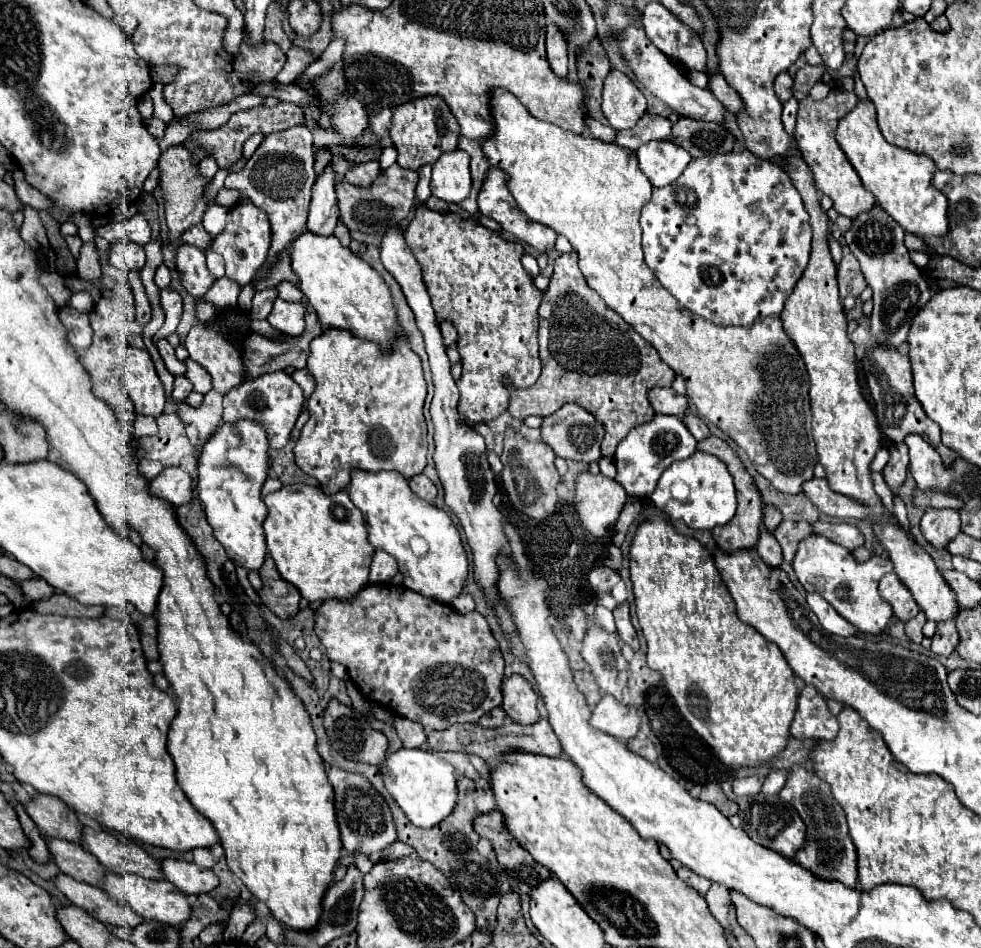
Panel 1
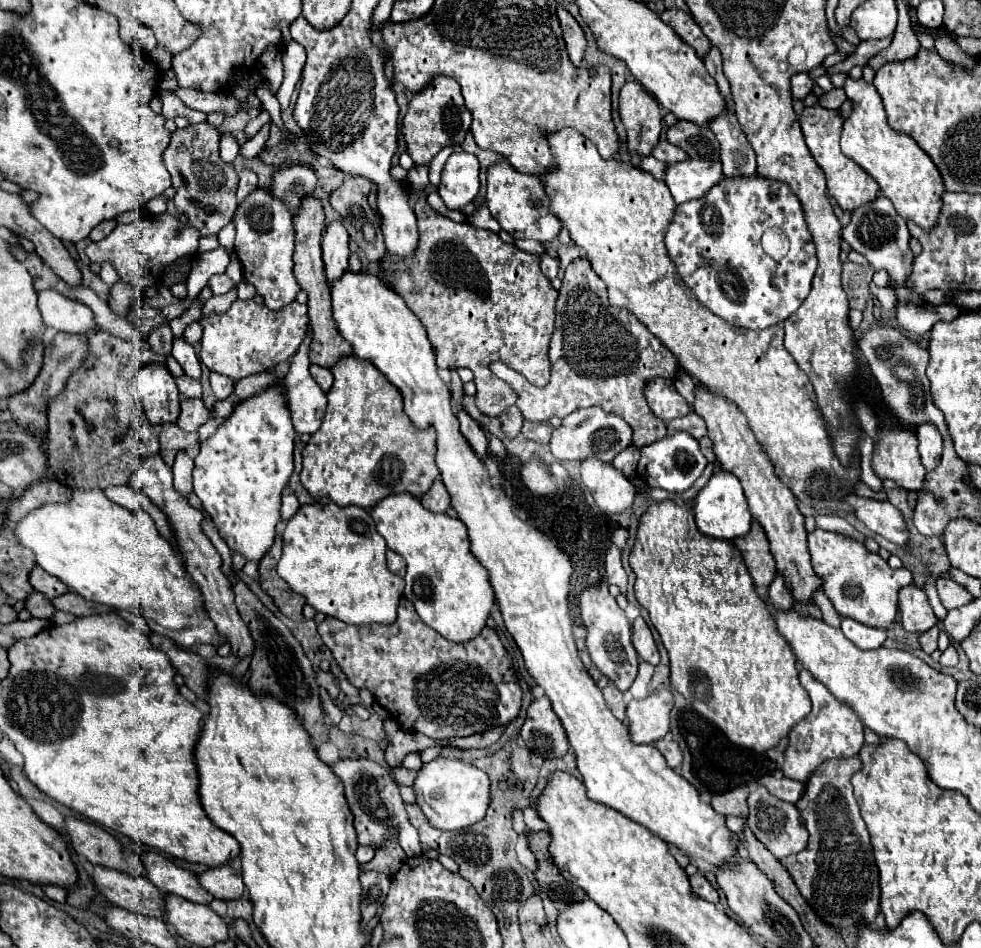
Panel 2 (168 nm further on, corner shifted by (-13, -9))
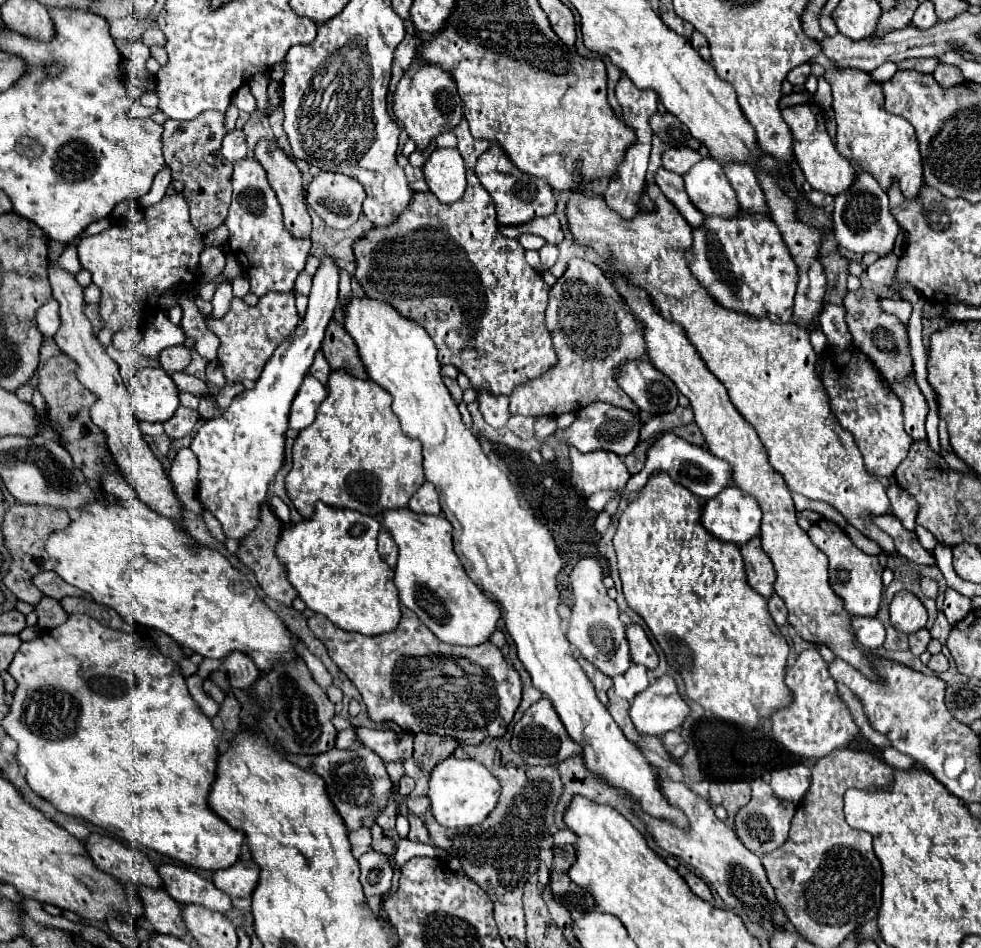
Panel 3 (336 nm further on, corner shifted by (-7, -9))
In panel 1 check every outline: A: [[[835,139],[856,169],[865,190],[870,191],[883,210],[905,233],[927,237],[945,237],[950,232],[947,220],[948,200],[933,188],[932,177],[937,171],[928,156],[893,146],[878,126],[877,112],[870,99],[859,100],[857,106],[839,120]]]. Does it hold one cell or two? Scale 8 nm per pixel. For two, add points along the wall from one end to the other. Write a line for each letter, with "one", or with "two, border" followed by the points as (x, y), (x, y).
A: one

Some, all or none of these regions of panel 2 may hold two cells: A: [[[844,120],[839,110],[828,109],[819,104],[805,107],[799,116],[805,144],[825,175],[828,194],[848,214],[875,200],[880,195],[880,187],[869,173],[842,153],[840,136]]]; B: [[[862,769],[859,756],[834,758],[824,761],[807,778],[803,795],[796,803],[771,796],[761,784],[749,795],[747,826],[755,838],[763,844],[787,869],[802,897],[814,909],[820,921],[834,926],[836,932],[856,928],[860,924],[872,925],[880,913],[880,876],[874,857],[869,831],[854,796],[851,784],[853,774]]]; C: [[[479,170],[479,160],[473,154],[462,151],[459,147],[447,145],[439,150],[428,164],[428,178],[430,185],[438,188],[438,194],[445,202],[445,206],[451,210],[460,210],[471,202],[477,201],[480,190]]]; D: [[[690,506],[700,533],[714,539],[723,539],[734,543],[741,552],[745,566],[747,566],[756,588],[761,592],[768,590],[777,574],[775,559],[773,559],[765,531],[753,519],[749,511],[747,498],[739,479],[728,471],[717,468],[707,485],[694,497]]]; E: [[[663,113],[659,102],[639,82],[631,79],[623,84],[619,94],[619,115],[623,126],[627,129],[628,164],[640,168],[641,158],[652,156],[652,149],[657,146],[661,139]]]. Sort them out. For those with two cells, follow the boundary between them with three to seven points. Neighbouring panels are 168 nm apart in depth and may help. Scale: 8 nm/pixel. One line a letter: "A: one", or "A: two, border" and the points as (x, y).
A: one
B: two, border (794, 804), (807, 831), (807, 844), (797, 852), (784, 856), (781, 860)
C: two, border (456, 148), (443, 164), (437, 186)
D: two, border (754, 520), (748, 531), (743, 536), (736, 537), (732, 542)
E: one

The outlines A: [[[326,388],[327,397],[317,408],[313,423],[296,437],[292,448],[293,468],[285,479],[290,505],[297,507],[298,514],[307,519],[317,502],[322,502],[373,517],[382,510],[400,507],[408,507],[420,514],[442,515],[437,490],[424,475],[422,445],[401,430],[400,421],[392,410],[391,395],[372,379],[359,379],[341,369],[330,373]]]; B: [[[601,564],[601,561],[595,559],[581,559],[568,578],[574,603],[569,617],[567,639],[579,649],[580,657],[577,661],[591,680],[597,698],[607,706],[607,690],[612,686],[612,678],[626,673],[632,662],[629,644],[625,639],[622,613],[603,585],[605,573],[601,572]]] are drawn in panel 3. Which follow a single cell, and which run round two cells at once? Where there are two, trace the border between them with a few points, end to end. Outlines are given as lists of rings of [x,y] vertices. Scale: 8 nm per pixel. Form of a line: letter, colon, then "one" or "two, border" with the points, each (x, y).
A: two, border (426, 480), (409, 498), (408, 506)
B: two, border (580, 656), (592, 662), (611, 678)

